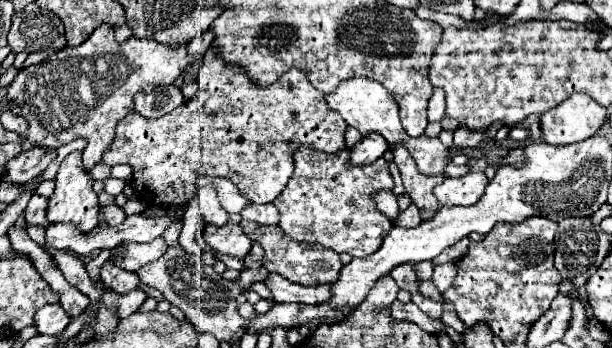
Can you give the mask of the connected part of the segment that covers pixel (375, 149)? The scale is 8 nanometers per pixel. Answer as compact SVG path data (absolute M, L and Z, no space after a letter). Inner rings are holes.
M371 132L363 136L361 142L357 142L355 148L351 150L351 164L357 164L357 166L371 164L377 158L381 158L387 150L389 150L389 144L377 132Z

